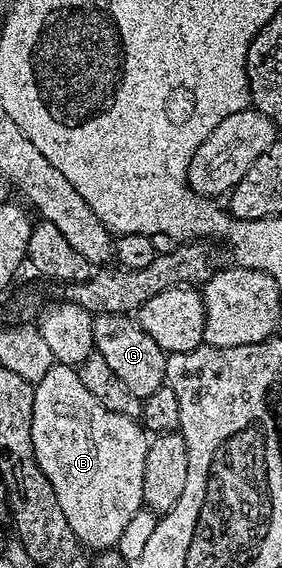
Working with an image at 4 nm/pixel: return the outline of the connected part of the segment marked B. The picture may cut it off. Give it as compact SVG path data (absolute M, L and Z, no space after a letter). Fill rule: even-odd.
M54 363L49 373L35 384L35 396L33 397L33 447L35 459L38 461L39 468L45 477L48 477L53 487L54 493L57 494L57 502L61 505L61 510L65 512L65 521L69 521L69 529L73 529L73 533L79 539L80 543L90 545L90 543L100 543L98 546L103 549L111 549L119 542L125 525L129 525L129 521L133 521L133 517L144 506L143 502L143 482L145 481L145 457L147 456L148 436L145 434L144 428L138 422L124 415L113 413L109 409L105 409L100 401L97 401L93 394L85 389L82 384L78 370L69 364Z

